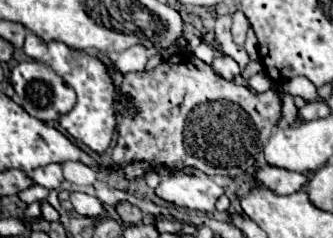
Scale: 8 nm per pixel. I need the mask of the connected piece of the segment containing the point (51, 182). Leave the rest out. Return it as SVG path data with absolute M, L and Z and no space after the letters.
M46 165L44 169L34 169L32 173L28 173L28 177L32 177L34 183L38 183L46 189L56 189L64 179L60 165Z

